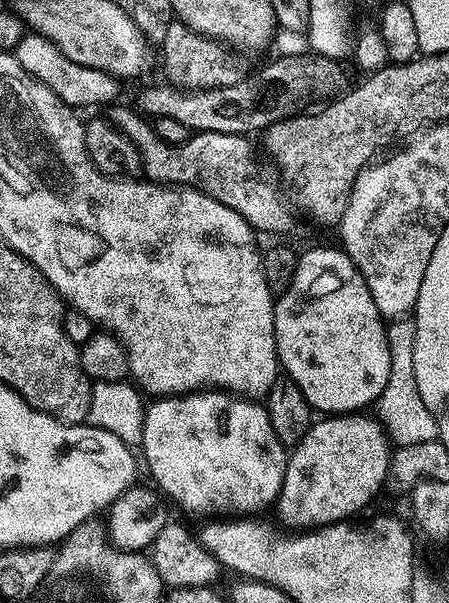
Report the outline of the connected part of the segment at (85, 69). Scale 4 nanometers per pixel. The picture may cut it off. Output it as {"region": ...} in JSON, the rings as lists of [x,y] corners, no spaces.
{"region":[[[27,33],[23,41],[19,41],[16,52],[19,65],[31,77],[35,77],[51,93],[55,93],[69,107],[82,109],[81,107],[101,107],[113,105],[118,102],[117,94],[120,93],[122,84],[117,76],[107,73],[103,69],[93,69],[87,65],[79,65],[79,61],[71,61],[51,41],[47,41],[42,35]]]}

